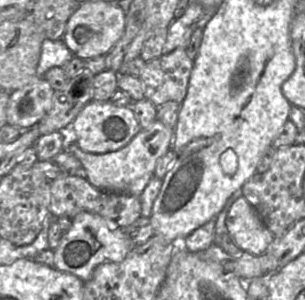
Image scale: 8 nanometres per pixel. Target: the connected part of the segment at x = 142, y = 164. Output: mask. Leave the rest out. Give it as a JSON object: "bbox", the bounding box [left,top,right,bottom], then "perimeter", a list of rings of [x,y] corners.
{"bbox":[68,119,174,197],"perimeter":[[[157,119],[147,129],[141,129],[129,143],[118,151],[106,154],[91,154],[83,152],[76,144],[70,144],[68,151],[81,162],[84,177],[96,189],[126,193],[140,197],[150,179],[154,176],[157,160],[169,149],[172,150],[174,129],[167,128]]]}

